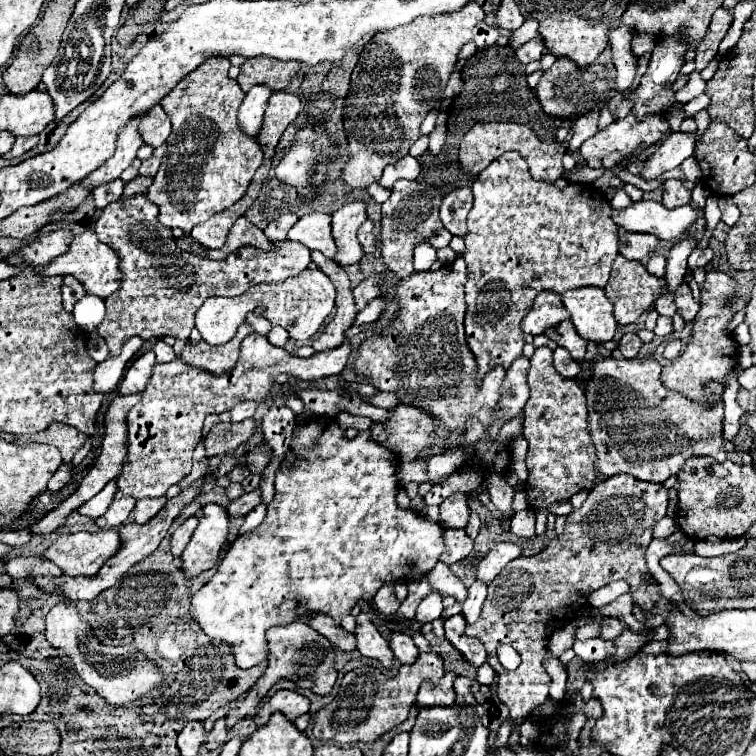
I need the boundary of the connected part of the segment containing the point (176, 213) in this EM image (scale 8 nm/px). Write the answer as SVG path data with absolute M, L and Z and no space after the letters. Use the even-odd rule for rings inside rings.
M210 57L160 101L172 119L172 133L162 157L162 165L148 189L148 199L160 209L160 223L180 227L186 233L194 225L232 207L248 189L254 171L262 163L262 151L256 139L244 135L236 111L244 99L240 85L228 77L230 61Z

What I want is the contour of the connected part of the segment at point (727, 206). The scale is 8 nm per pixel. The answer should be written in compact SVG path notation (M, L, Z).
M718 197L718 207L720 207L720 211L722 211L722 223L726 223L728 227L732 227L732 225L738 223L740 211L738 211L738 207L732 203L732 197Z

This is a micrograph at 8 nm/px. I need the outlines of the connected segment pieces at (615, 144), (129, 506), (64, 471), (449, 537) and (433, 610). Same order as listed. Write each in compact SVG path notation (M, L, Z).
M630 113L624 119L608 125L604 131L598 131L594 137L586 139L580 147L580 155L584 159L590 157L602 159L612 151L620 151L622 155L628 155L630 151L636 151L642 145L650 147L658 143L668 131L668 127L670 125L664 115L654 115L654 117L646 117L644 121L636 121L634 115Z
M128 497L116 499L116 501L112 501L112 505L108 507L108 511L106 511L102 517L96 519L96 525L98 525L100 529L118 527L118 525L122 525L122 523L128 519L128 515L130 515L132 509L134 509L134 499L128 499Z
M62 463L60 467L58 467L58 471L52 475L52 479L50 479L50 483L48 483L48 491L52 491L52 493L56 493L56 491L60 491L70 479L72 479L72 463Z
M444 529L444 545L446 553L440 555L440 561L452 565L456 561L462 561L472 551L474 541L466 535L464 529Z
M434 591L432 595L428 595L426 599L420 601L418 609L416 609L416 619L418 623L430 623L434 619L438 619L442 615L442 593Z

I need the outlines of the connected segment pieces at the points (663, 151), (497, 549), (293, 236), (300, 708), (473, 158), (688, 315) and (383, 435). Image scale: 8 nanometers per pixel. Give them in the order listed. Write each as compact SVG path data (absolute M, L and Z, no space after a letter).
M698 131L694 133L670 133L658 147L656 151L646 159L646 167L640 177L646 181L656 179L668 169L678 167L684 159L688 159L694 153L694 141L696 141Z
M496 543L490 553L478 563L476 577L484 583L490 583L510 561L522 555L522 545L518 543Z
M308 213L298 219L298 223L288 231L290 241L298 241L308 249L318 249L326 257L334 259L338 247L332 237L332 217L326 213Z
M280 689L280 691L276 691L276 693L258 709L258 713L254 715L254 723L256 723L258 727L266 725L268 719L270 719L270 715L276 713L276 711L284 713L286 719L294 721L296 717L308 713L308 709L310 709L310 699L308 699L308 697L304 697L304 695L296 693L296 691Z
M480 123L474 125L462 139L460 151L458 151L458 163L460 171L466 175L478 175L484 171L494 159L498 159L506 151L518 151L522 157L530 157L530 173L534 179L546 179L546 181L556 181L562 175L562 155L566 153L566 143L562 141L542 141L538 135L518 123Z
M682 283L675 291L674 297L678 315L682 315L682 319L684 319L686 323L694 321L694 317L696 317L698 311L700 311L700 305L694 301L690 287L688 287L686 283Z
M396 405L388 409L384 421L372 421L370 435L376 443L388 447L398 461L414 461L428 445L428 433L436 431L436 421L416 407Z

